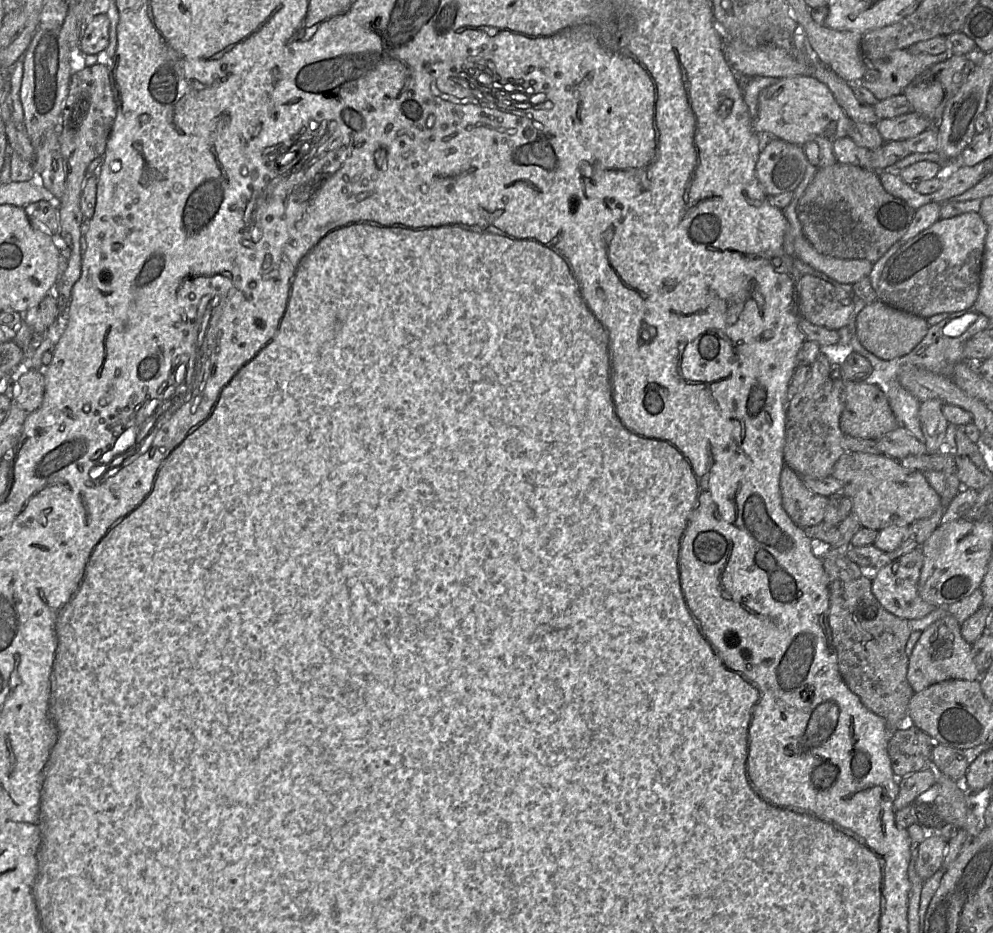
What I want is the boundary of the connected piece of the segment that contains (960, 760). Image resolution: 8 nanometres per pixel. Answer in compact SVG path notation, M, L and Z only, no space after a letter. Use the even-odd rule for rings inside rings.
M938 745L932 750L932 764L945 777L964 780L969 764L977 756L971 756L964 750Z

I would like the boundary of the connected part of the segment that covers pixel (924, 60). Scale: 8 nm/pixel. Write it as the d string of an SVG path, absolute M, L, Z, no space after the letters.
M901 49L893 51L883 60L867 62L867 68L874 68L880 74L878 81L868 83L871 89L869 92L878 101L900 95L917 76L933 65L944 62L951 55L949 52L914 55L907 49Z

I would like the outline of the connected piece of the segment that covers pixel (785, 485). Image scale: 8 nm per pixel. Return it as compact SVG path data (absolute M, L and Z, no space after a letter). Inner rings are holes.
M784 466L780 475L782 507L790 519L806 531L823 521L829 498L808 490L800 476Z

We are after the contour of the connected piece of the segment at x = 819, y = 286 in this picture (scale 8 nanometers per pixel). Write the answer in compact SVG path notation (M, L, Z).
M813 275L799 278L799 304L800 319L832 330L847 327L854 310L846 291Z

